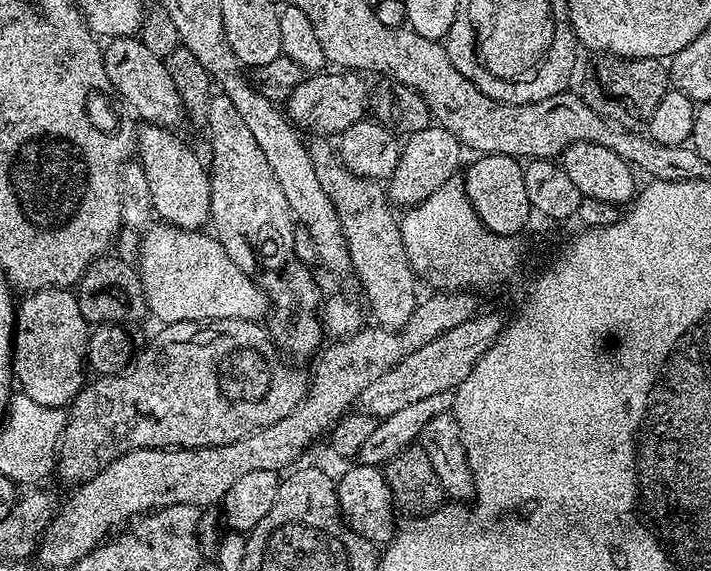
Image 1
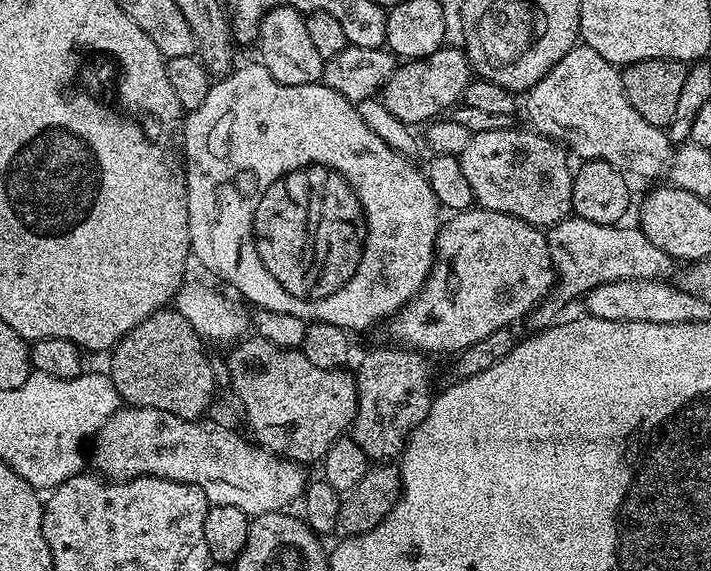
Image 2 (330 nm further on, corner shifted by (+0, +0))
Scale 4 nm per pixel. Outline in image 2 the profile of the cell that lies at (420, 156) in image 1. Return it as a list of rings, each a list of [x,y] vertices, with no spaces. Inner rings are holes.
[[[509,126],[474,132],[458,159],[479,207],[510,214],[547,230],[560,220],[568,219],[572,212],[574,172],[571,167],[568,169],[570,156],[561,145],[535,130],[527,131]]]

